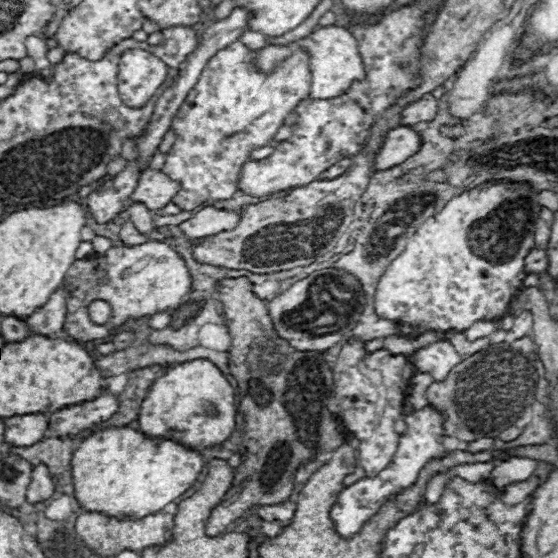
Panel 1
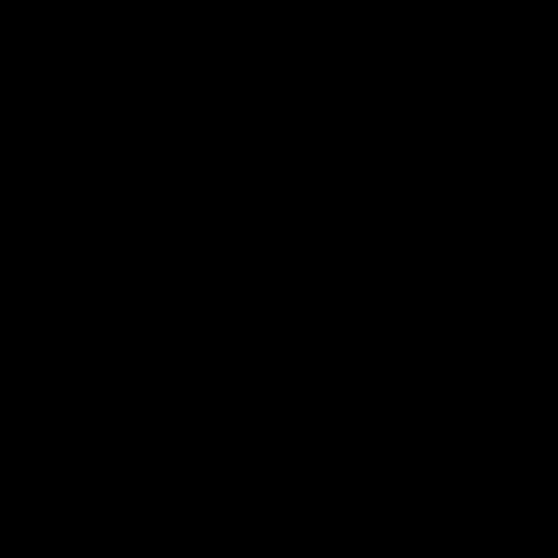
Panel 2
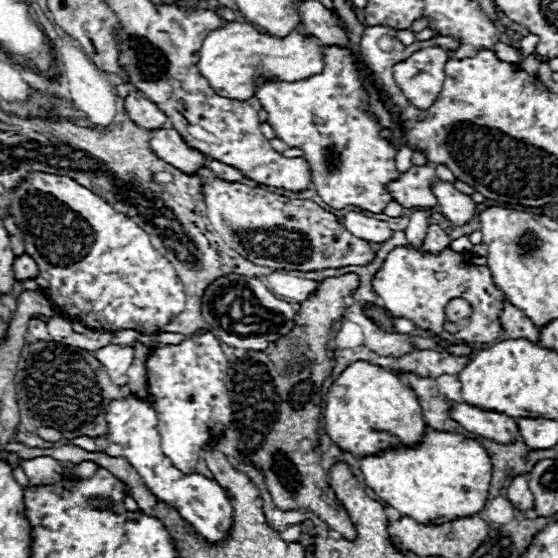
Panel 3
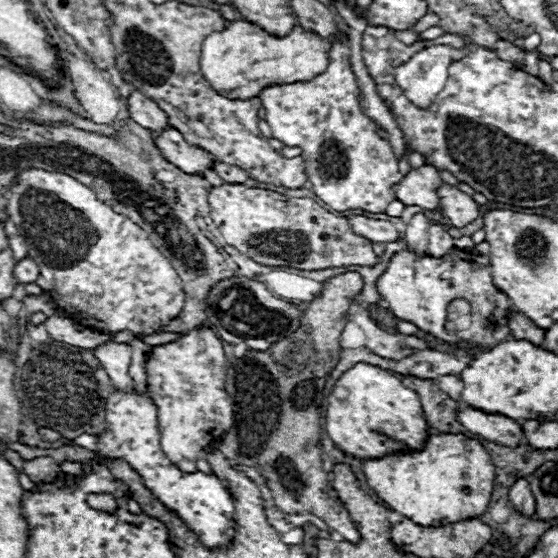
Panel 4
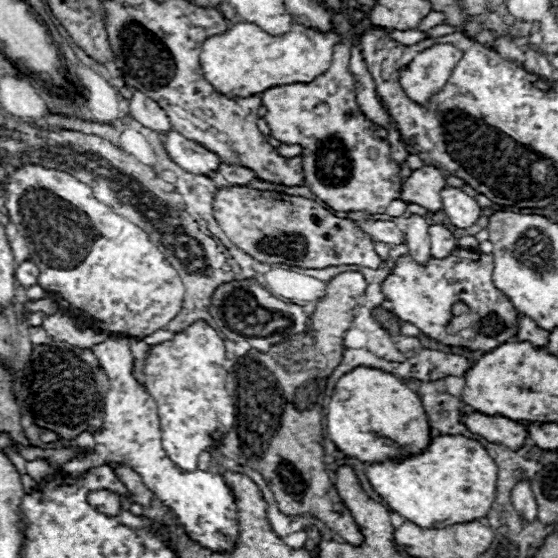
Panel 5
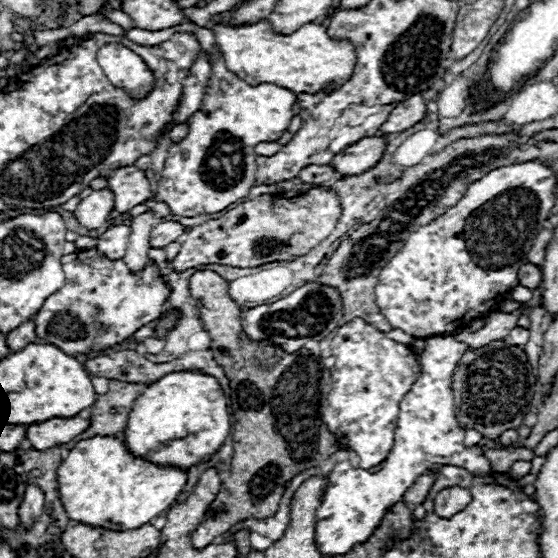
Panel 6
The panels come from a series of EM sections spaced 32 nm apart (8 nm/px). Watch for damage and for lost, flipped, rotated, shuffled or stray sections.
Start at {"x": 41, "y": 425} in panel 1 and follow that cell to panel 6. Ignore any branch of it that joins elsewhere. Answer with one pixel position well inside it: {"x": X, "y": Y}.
{"x": 6, "y": 438}

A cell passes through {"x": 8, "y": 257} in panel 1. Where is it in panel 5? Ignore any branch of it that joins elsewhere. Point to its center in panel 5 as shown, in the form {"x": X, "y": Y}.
{"x": 548, "y": 272}

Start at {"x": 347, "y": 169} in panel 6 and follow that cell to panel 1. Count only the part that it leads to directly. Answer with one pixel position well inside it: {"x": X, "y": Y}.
{"x": 400, "y": 144}

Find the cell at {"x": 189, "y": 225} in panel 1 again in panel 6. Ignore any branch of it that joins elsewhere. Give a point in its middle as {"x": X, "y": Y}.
{"x": 163, "y": 234}

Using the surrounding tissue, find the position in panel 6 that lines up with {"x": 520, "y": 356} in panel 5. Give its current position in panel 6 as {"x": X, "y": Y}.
{"x": 37, "y": 356}

